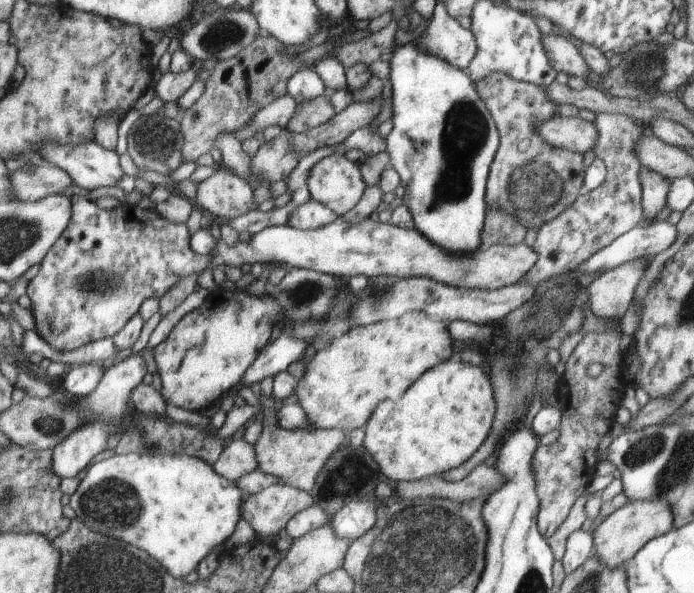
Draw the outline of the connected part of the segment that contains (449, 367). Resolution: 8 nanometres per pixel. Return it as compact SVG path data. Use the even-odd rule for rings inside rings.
M456 356L424 372L400 400L384 400L366 424L363 446L380 469L380 478L388 482L418 481L464 464L484 444L494 422L496 402L490 380L482 368L458 360Z

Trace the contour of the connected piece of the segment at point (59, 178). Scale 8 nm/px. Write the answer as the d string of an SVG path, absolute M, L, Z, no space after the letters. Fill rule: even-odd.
M53 164L46 166L32 166L20 168L10 172L12 192L22 202L34 202L44 197L63 194L65 190L74 185L74 180L63 170Z

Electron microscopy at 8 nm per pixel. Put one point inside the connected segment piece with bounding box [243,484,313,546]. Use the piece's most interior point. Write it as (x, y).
(268, 511)

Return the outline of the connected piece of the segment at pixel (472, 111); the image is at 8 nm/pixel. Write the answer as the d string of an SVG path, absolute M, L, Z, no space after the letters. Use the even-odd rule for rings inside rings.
M394 40L392 47L392 56L387 59L393 100L393 128L386 138L386 152L390 156L388 167L400 176L405 188L403 204L410 211L416 230L450 254L470 254L482 244L487 213L486 184L499 147L498 128L467 70L454 68L440 56L430 56L420 50L414 40L403 45L397 45Z

